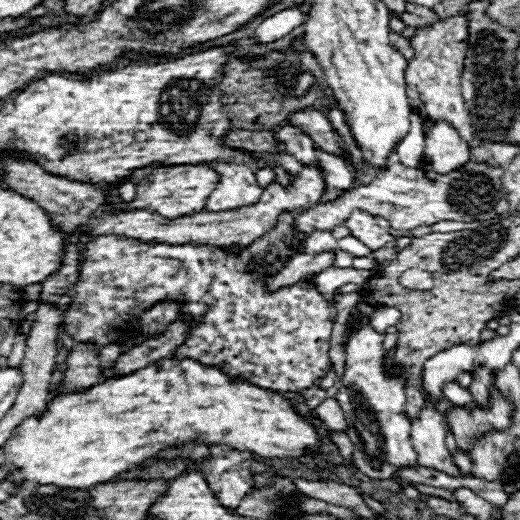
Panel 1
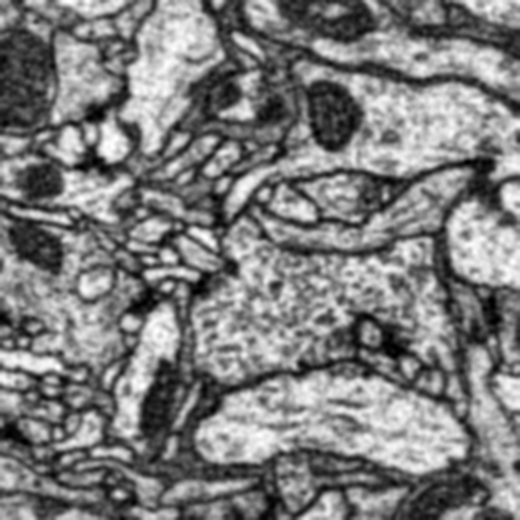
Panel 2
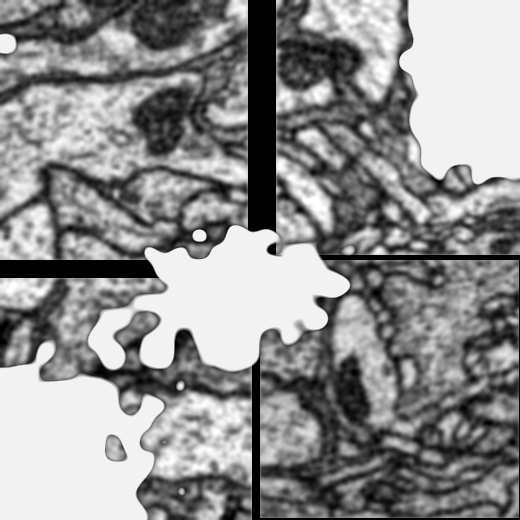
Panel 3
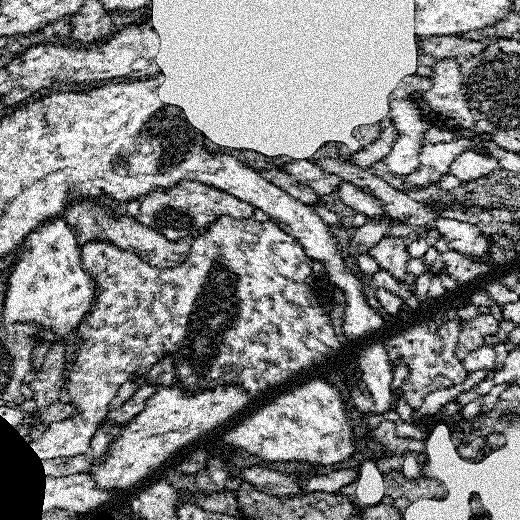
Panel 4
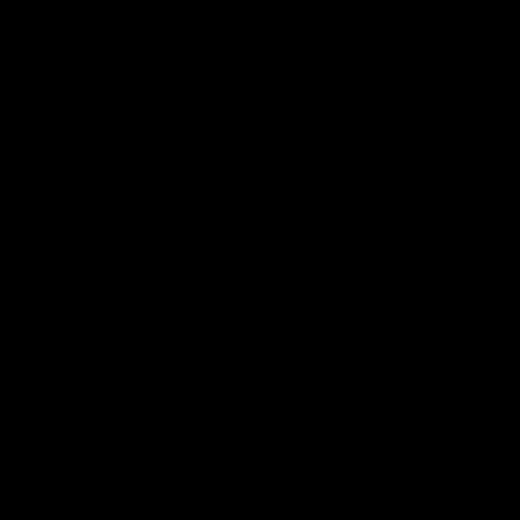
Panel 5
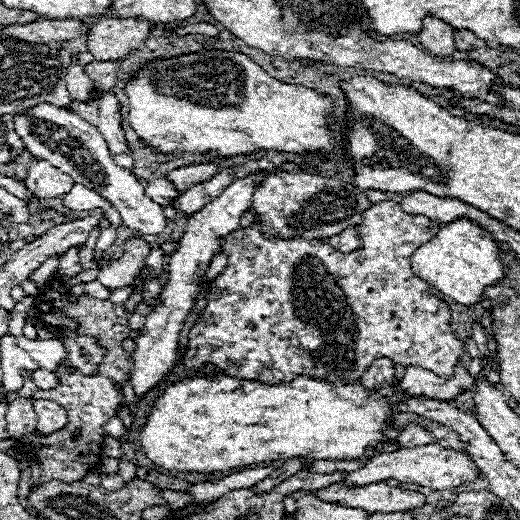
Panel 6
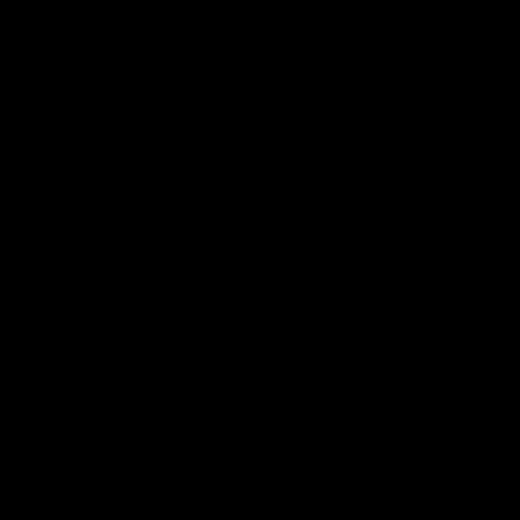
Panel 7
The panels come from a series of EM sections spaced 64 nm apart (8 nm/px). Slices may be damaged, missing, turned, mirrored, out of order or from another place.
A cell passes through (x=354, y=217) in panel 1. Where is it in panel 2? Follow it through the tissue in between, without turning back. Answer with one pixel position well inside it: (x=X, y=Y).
(x=150, y=231)

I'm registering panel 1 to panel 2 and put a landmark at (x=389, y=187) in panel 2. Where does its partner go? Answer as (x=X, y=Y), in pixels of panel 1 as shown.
(x=126, y=187)

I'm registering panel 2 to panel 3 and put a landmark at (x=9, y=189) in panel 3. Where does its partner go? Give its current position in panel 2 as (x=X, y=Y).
(x=495, y=191)

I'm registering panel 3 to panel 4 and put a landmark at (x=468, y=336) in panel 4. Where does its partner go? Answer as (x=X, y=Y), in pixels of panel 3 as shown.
(x=486, y=335)

